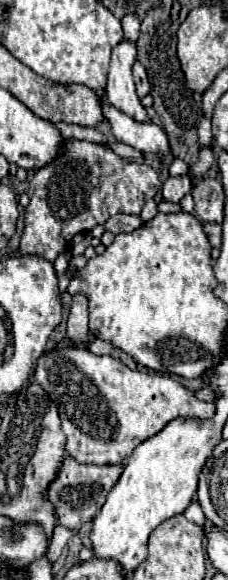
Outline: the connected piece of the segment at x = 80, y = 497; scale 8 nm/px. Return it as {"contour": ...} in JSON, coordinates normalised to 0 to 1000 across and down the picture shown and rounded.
{"contour":[[[285,786],[250,824],[197,845],[197,859],[232,869],[259,903],[276,903],[303,914],[346,914],[373,900],[408,897],[417,886],[443,879],[443,869],[461,866],[469,848],[522,828],[531,814],[539,814],[539,803],[408,803],[408,800],[382,803],[338,797],[311,786]]]}

